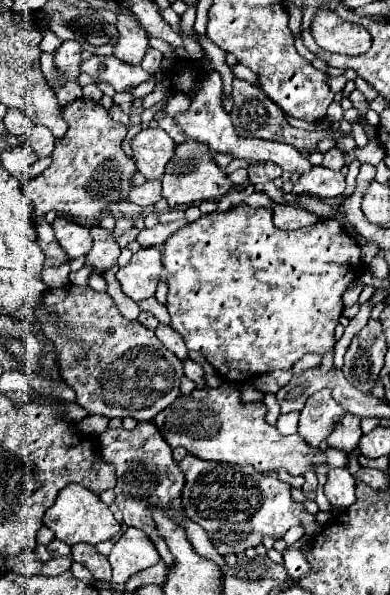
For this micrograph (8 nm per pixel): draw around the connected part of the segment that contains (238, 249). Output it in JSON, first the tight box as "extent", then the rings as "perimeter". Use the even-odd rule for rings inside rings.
{"extent":[163,205,365,383],"perimeter":[[[237,205],[229,211],[217,211],[217,213],[205,215],[201,219],[193,221],[191,225],[179,229],[173,237],[169,237],[165,241],[163,263],[165,263],[165,271],[167,271],[165,279],[169,285],[167,309],[171,315],[171,327],[185,339],[185,345],[189,351],[201,353],[227,381],[237,381],[237,383],[243,383],[245,379],[249,379],[253,375],[261,375],[261,373],[269,373],[269,371],[277,371],[277,369],[287,371],[305,353],[317,353],[317,355],[331,353],[337,343],[337,339],[333,337],[333,329],[339,323],[339,317],[343,313],[343,293],[365,271],[365,267],[361,263],[361,247],[343,231],[339,221],[321,219],[313,225],[303,227],[303,229],[283,231],[273,225],[273,209],[267,209],[267,207],[253,209],[249,205]]]}

